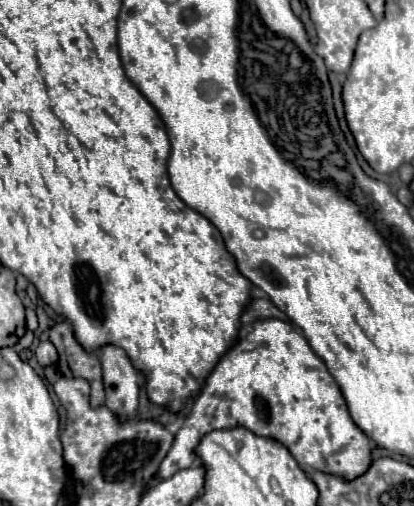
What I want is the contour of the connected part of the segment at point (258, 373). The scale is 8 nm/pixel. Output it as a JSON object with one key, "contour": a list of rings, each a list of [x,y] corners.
{"contour":[[[266,318],[258,320],[244,338],[240,338],[232,348],[218,360],[210,376],[206,378],[206,386],[200,390],[200,394],[192,400],[190,408],[184,414],[182,428],[176,434],[176,440],[168,452],[168,456],[160,464],[160,478],[170,478],[182,468],[190,468],[198,462],[196,448],[200,440],[212,432],[212,430],[230,430],[244,426],[256,436],[272,438],[288,448],[288,452],[294,456],[294,460],[302,468],[316,468],[320,472],[336,474],[346,480],[352,480],[354,476],[360,476],[370,466],[370,440],[368,436],[352,422],[344,396],[328,372],[326,364],[314,354],[304,334],[292,326],[290,322],[278,320],[278,318]]]}

